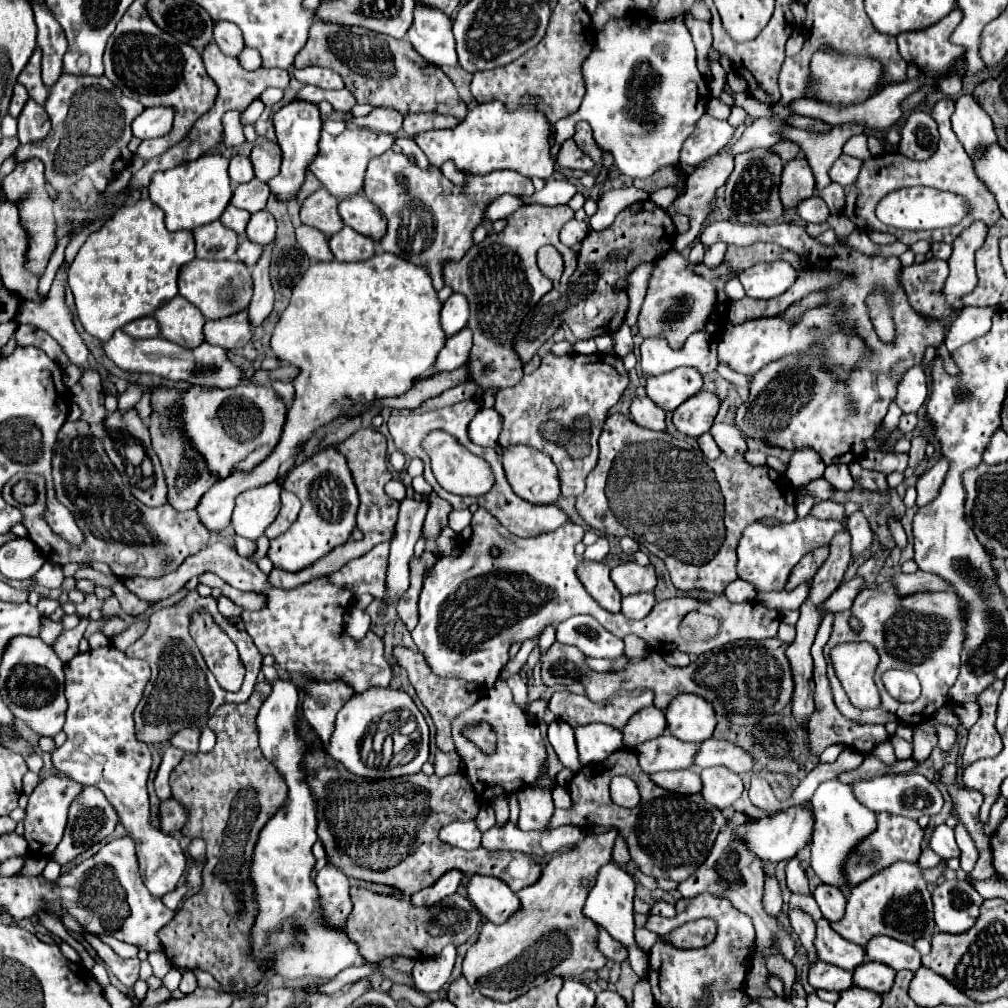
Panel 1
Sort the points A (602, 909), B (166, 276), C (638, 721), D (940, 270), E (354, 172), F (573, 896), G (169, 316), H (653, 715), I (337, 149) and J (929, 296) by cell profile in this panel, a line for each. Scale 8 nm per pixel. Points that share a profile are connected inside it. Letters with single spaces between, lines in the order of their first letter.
A
B
C H
D J
E I
F
G

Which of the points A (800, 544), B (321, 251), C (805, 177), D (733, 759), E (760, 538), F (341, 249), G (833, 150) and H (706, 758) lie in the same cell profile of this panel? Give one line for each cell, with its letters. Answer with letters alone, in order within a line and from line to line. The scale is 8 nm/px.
A E
B
C
D H
F
G

